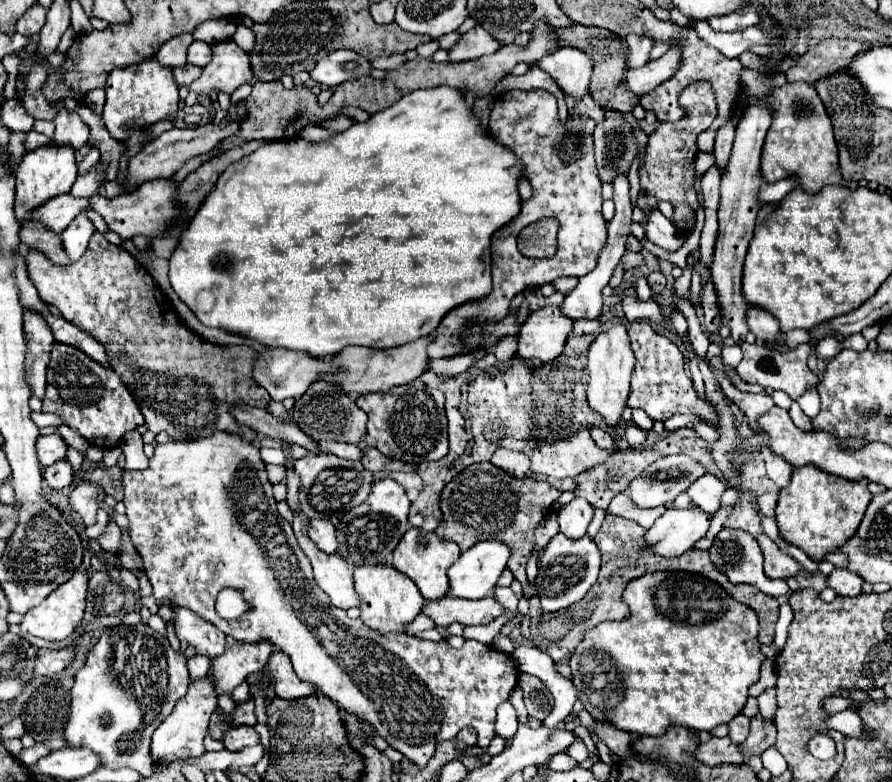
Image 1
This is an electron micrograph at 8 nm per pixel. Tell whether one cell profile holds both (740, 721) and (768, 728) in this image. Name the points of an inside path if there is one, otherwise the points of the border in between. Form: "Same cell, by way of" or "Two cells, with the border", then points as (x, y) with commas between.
Two cells, with the border (740, 745), (748, 737), (751, 719)

